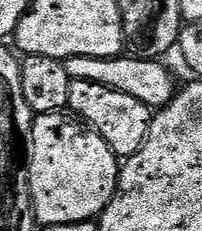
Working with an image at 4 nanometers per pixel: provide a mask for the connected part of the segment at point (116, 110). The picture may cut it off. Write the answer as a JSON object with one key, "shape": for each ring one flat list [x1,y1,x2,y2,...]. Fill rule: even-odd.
{"shape":[[71,80,67,109,74,118,80,119,100,135,119,159,135,155,143,147,151,131,154,115,154,110,147,103,139,103,139,99,134,99,132,95,123,95,123,91,115,91,90,81]]}

